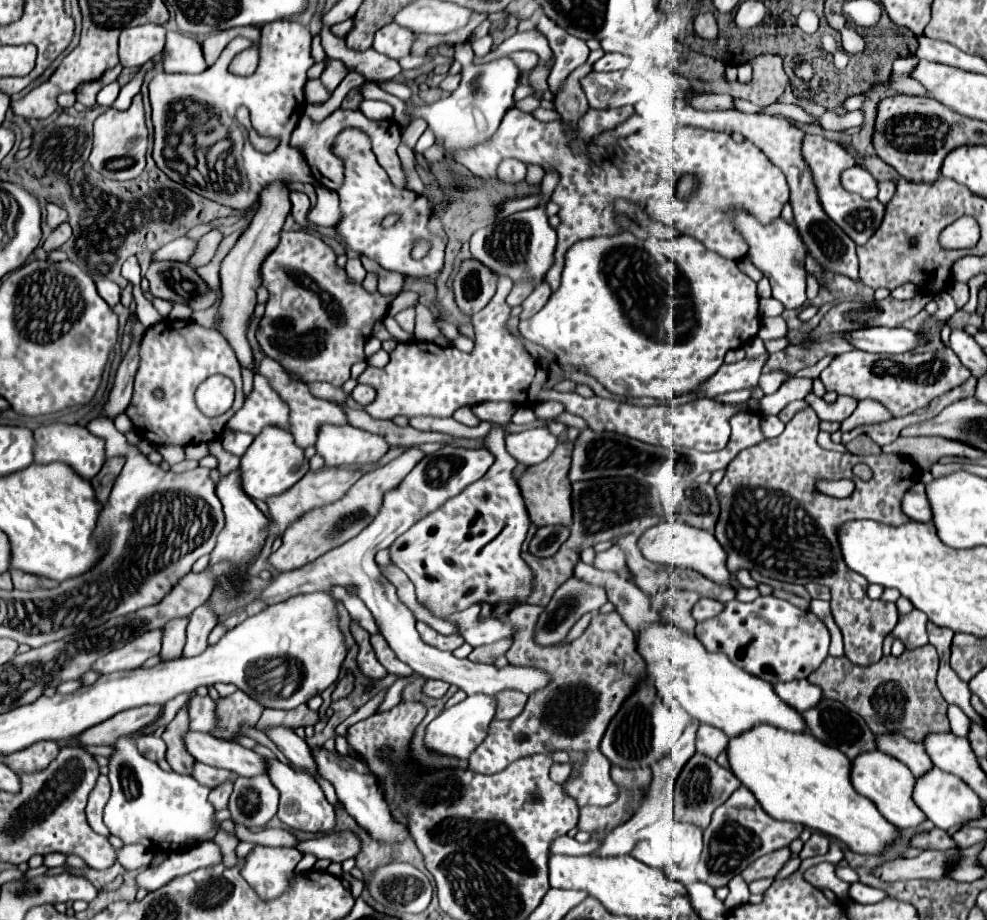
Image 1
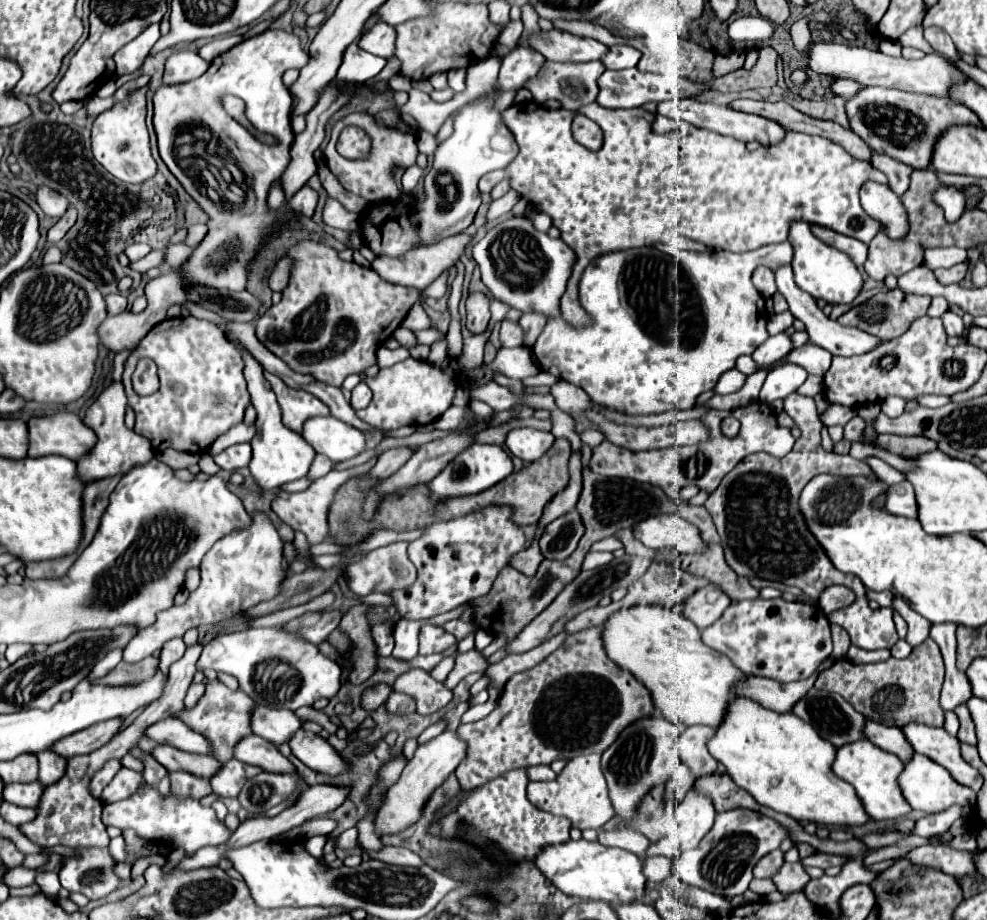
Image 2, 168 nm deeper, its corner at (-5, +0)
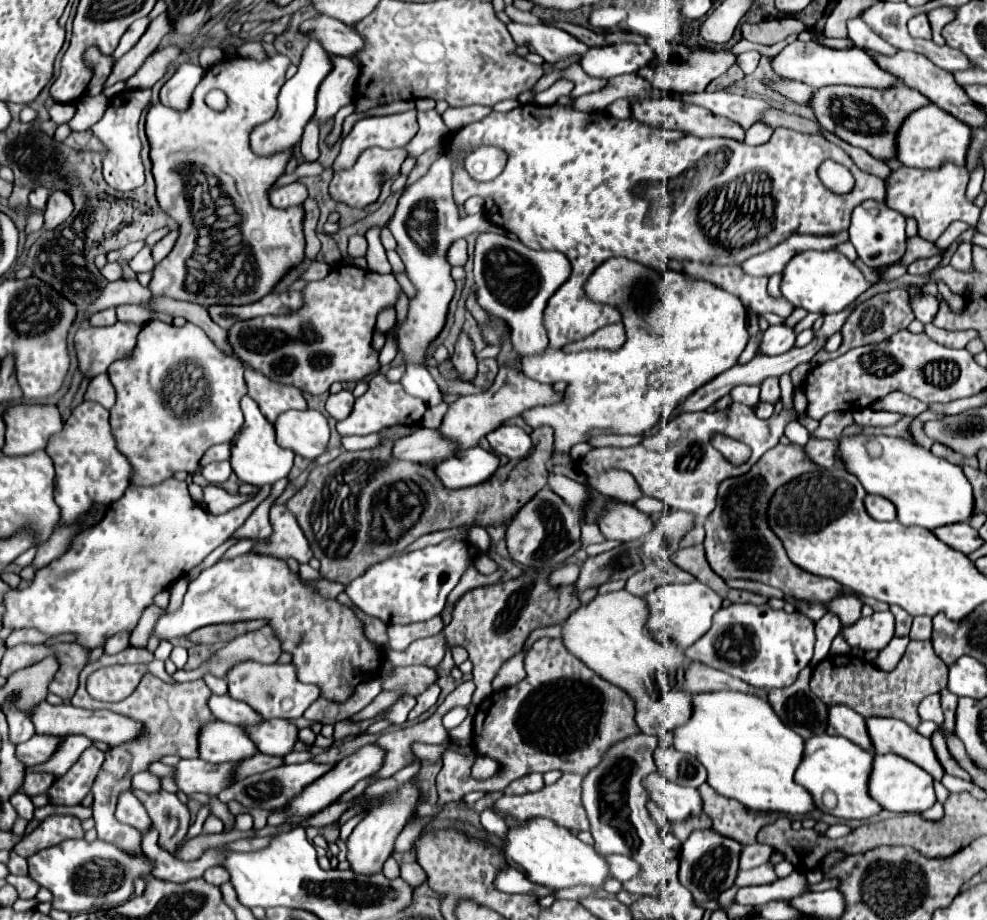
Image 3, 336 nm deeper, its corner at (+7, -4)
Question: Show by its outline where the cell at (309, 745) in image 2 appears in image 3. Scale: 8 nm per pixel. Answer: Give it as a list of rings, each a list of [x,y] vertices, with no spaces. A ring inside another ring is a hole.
[[[265,720],[259,726],[253,726],[251,730],[247,728],[251,740],[263,754],[271,756],[287,756],[289,752],[295,750],[295,744],[299,742],[297,736],[297,726],[291,724],[289,720]]]

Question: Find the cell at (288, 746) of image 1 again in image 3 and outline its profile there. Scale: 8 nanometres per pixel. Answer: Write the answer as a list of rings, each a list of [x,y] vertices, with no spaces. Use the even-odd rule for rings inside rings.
[[[213,694],[209,700],[209,708],[221,722],[229,722],[229,724],[235,724],[241,728],[257,726],[263,722],[263,716],[259,716],[249,704],[233,700],[229,694],[225,694],[225,696]]]

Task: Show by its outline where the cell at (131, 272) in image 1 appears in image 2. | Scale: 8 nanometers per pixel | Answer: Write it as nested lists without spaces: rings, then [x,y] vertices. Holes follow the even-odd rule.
[[[131,244],[125,254],[127,254],[127,258],[129,258],[131,262],[135,262],[135,260],[147,256],[149,252],[151,252],[151,246],[149,246],[149,244]]]

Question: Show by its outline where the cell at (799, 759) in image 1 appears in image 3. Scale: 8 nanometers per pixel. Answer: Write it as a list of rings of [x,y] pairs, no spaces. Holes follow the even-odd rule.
[[[705,692],[695,694],[693,698],[693,716],[687,724],[679,726],[675,732],[675,748],[687,754],[693,754],[707,770],[709,786],[725,798],[733,798],[741,802],[745,808],[761,810],[761,812],[777,812],[777,814],[791,814],[791,816],[805,816],[815,810],[815,802],[811,794],[795,784],[793,774],[797,764],[803,758],[803,738],[797,732],[791,732],[767,700],[761,700],[751,694],[743,692]]]

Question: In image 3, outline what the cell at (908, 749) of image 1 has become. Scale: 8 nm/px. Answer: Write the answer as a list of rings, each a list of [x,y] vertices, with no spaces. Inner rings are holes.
[[[829,706],[829,728],[827,734],[843,736],[867,752],[875,752],[871,744],[871,736],[867,736],[865,718],[855,714],[851,708],[845,706]]]

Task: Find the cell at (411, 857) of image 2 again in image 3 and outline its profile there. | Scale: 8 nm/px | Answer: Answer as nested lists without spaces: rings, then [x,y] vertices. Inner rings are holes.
[[[409,862],[409,864],[401,864],[401,878],[407,880],[413,888],[417,888],[427,878],[427,874],[417,862]]]

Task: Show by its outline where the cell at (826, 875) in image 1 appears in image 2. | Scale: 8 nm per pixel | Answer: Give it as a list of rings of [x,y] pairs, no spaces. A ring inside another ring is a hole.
[[[785,862],[785,864],[777,870],[777,874],[771,876],[771,880],[775,882],[775,886],[777,886],[779,892],[799,892],[799,890],[803,888],[803,884],[807,884],[807,878],[809,878],[809,876],[807,876],[807,872],[803,870],[801,862],[797,862],[797,864]]]

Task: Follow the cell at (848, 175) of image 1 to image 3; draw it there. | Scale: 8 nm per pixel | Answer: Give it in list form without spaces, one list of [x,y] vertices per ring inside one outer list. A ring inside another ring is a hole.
[[[865,200],[853,210],[851,226],[849,226],[849,240],[855,246],[859,258],[869,266],[891,266],[895,264],[905,252],[905,216],[887,208],[887,204],[877,200]]]

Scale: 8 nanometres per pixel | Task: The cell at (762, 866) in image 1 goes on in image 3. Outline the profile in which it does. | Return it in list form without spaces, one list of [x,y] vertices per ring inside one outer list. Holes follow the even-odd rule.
[[[767,844],[745,846],[743,852],[741,852],[739,868],[741,868],[741,870],[751,870],[751,868],[757,868],[757,866],[761,866],[761,864],[767,864],[771,852],[773,852],[773,848],[767,846]]]

